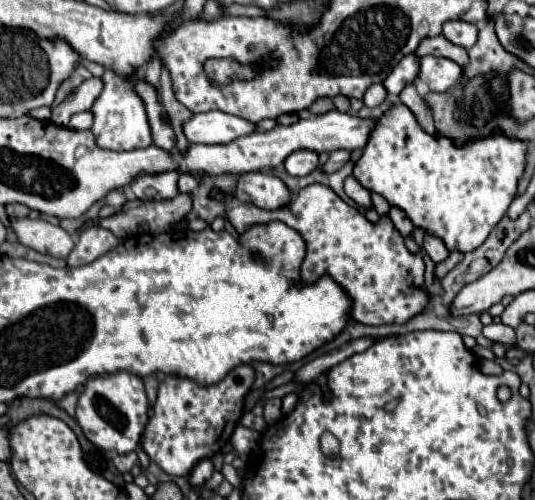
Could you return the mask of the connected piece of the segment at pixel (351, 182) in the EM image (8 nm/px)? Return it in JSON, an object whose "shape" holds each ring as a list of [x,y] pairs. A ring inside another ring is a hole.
{"shape":[[[352,175],[344,181],[344,191],[346,191],[346,195],[348,195],[360,209],[368,211],[368,209],[374,207],[374,205],[372,205],[372,199],[370,199],[370,191],[366,191]]]}

